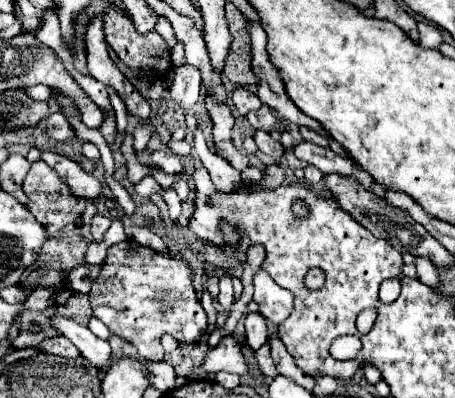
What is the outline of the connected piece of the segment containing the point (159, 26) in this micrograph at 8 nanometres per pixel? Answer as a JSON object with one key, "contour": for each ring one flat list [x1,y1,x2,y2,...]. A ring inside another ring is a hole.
{"contour":[[159,16,159,18,157,18,155,30,167,40,169,48,173,48,173,44,175,44,175,32,173,32,173,28,171,28,171,22,169,22,165,16]]}

